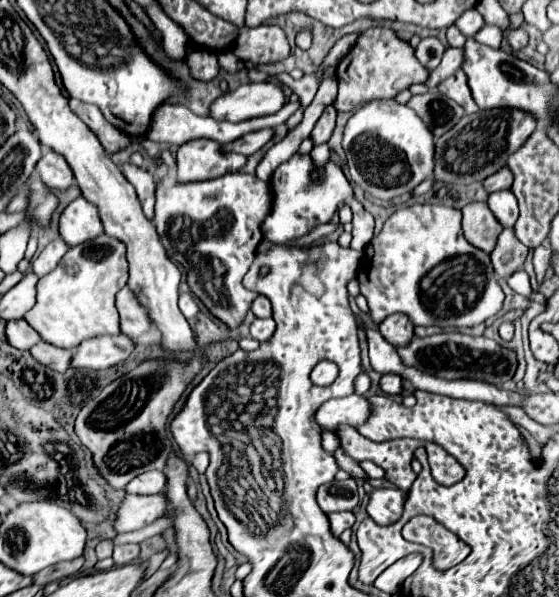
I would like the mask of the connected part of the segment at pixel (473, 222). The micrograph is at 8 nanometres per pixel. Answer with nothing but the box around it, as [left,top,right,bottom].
[463,202,503,254]

